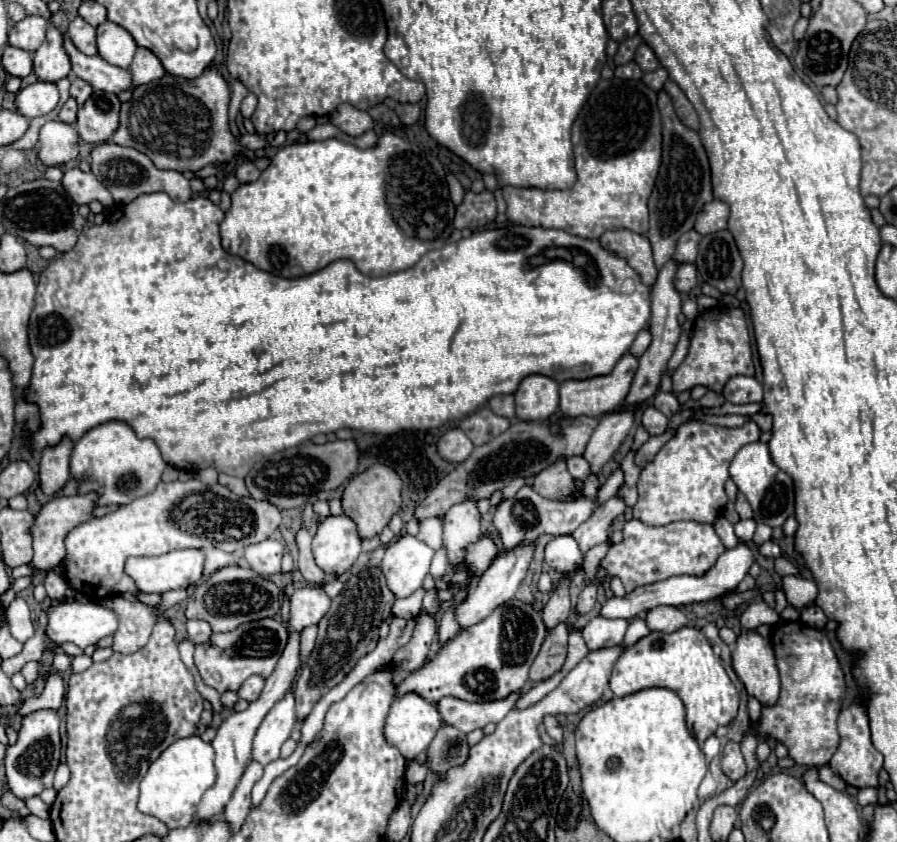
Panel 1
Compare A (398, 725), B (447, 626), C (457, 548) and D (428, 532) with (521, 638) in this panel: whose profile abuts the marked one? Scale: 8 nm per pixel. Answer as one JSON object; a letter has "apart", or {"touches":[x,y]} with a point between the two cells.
{"A":{"touches":[418,695]},"B":{"touches":[449,639]},"C":"apart","D":"apart"}

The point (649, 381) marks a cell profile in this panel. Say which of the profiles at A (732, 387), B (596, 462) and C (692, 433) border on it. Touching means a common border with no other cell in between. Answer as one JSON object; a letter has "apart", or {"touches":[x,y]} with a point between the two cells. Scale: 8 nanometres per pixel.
{"A":"apart","B":{"touches":[630,404]},"C":"apart"}

